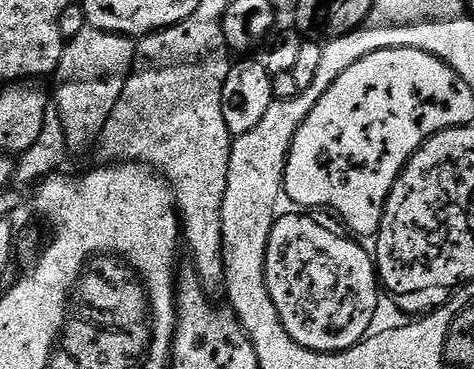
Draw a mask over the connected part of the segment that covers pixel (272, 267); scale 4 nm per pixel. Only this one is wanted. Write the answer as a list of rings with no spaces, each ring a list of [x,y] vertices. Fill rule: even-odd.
[[[306,220],[274,224],[265,253],[265,286],[286,332],[309,350],[347,346],[365,330],[370,314],[373,314],[372,271],[372,262],[366,258],[365,249],[357,250],[350,243],[338,241],[332,234],[312,226]]]

